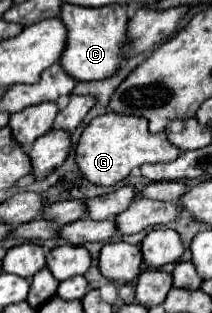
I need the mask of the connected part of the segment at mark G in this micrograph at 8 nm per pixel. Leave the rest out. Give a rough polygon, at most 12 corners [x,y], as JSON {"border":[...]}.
{"border":[[107,112],[77,144],[93,184],[115,186],[131,168],[179,156],[145,118]]}

